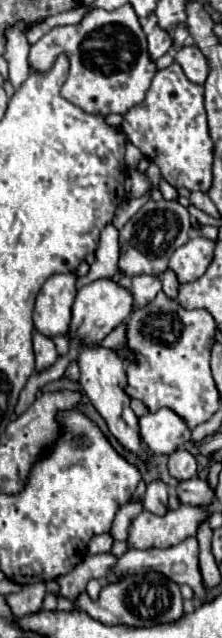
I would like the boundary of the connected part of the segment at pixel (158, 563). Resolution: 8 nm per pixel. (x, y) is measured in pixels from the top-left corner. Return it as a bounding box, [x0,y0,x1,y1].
[106,538,204,600]

